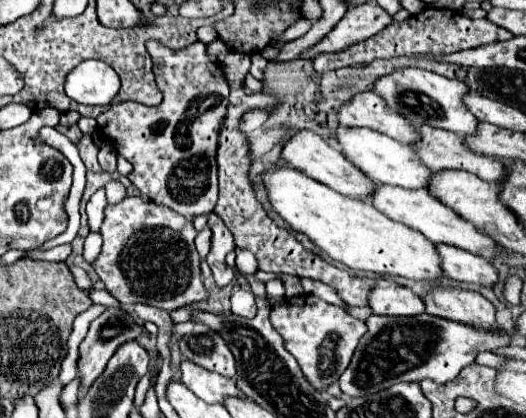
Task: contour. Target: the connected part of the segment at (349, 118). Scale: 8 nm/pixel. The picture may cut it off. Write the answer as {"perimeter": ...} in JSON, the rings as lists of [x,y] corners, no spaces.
{"perimeter":[[[374,92],[358,94],[354,100],[340,108],[338,116],[340,124],[346,128],[370,128],[402,144],[414,144],[414,140],[418,140],[418,128],[410,124],[402,114],[386,108],[386,102]]]}

